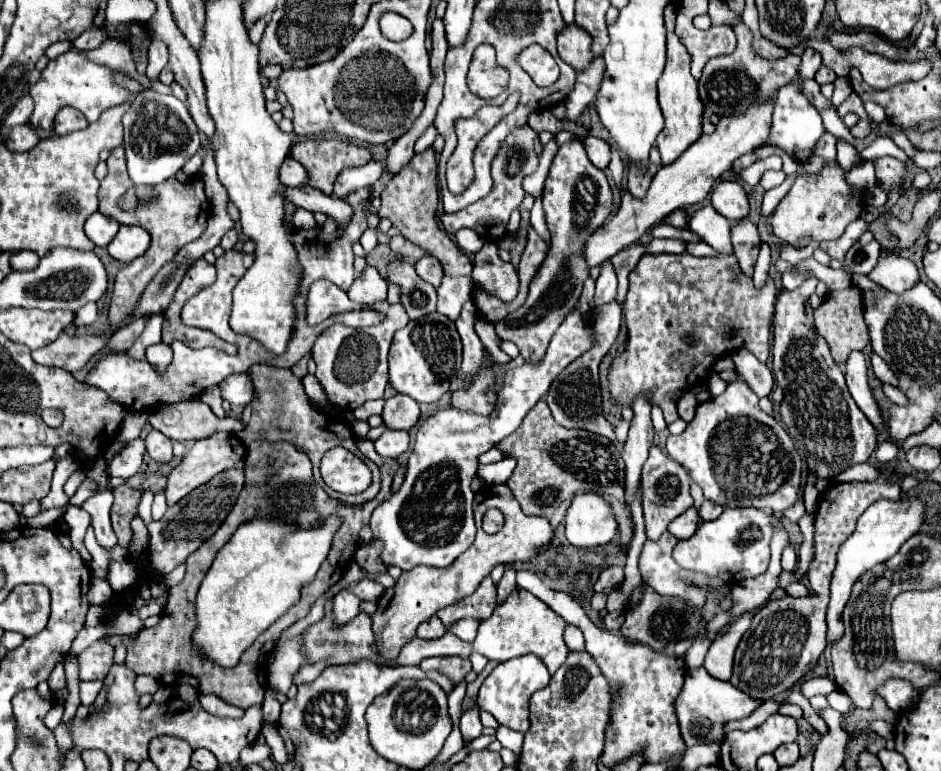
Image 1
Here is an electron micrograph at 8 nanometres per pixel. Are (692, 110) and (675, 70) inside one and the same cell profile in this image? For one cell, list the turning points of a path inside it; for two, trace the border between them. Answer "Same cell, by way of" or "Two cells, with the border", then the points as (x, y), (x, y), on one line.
Same cell, by way of (680, 90)

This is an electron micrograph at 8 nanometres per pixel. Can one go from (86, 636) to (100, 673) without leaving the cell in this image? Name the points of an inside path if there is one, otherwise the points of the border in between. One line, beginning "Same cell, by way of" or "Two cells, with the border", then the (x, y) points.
Two cells, with the border (78, 657), (78, 654), (81, 654), (89, 645), (92, 645), (94, 642), (96, 642), (96, 640), (99, 640), (102, 636), (109, 635)

